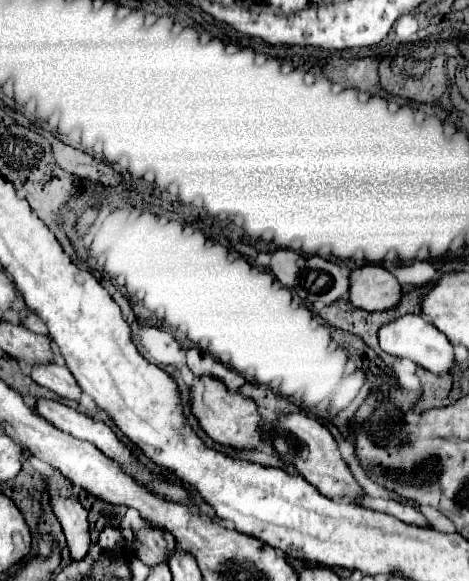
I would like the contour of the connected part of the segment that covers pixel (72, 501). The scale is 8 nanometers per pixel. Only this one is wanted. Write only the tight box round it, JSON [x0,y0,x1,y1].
[48,472,90,560]

